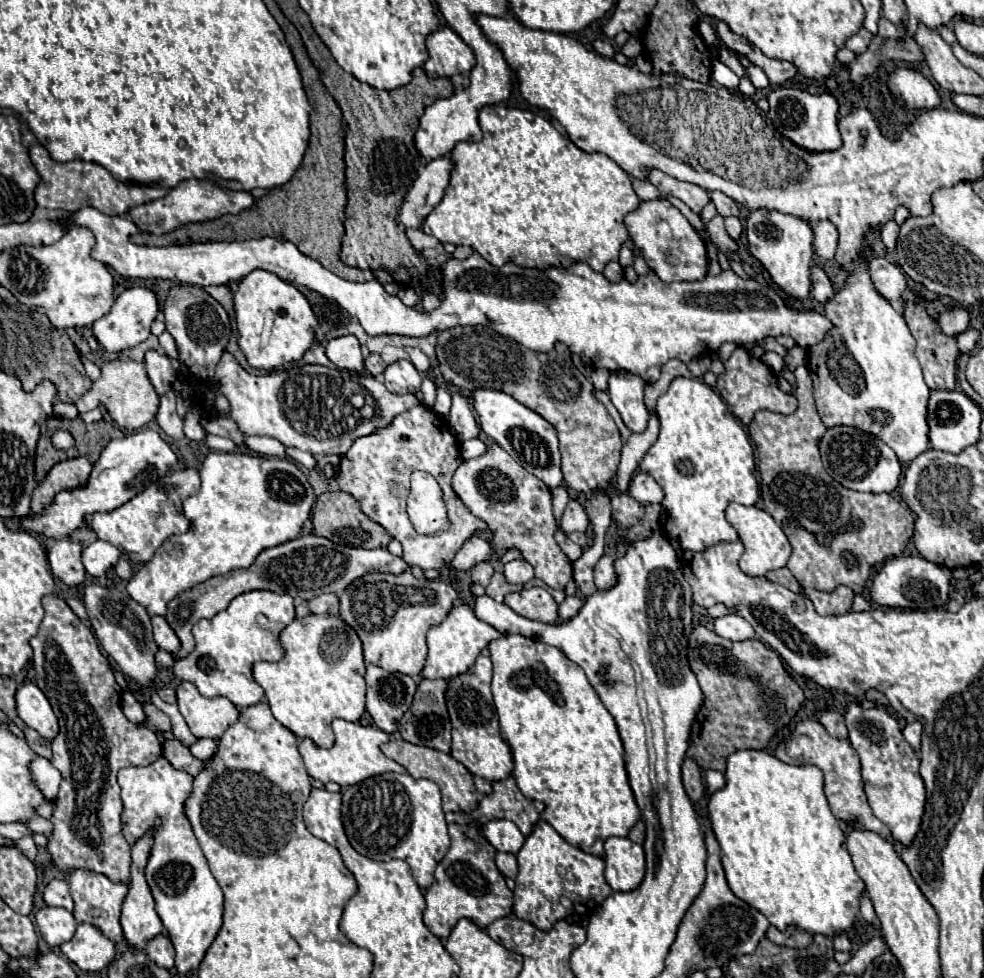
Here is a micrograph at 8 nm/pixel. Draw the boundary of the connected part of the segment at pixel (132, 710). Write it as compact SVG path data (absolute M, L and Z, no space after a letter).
M125 692L125 694L121 696L121 702L119 702L119 704L121 704L121 712L125 714L125 718L127 718L129 722L139 724L139 722L145 720L145 712L143 712L141 704L137 702L137 698L135 698L133 694Z

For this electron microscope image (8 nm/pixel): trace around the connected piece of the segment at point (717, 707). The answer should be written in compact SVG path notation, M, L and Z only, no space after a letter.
M695 626L689 640L689 664L691 670L697 674L699 686L705 694L705 702L695 718L687 756L693 758L703 770L713 768L723 772L727 756L735 750L763 750L769 740L777 734L777 730L791 722L791 718L805 700L803 690L789 676L779 654L773 648L765 646L759 638L731 642L717 636L713 630L707 630L705 626Z

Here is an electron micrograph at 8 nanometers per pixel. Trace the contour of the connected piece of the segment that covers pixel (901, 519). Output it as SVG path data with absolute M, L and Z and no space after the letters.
M805 366L795 372L797 410L793 414L777 414L759 410L747 426L759 452L761 484L769 490L773 504L765 510L791 542L791 558L787 568L801 588L823 592L835 590L839 584L861 592L871 576L871 568L883 564L891 556L901 556L913 536L913 512L891 494L865 494L843 488L821 464L815 438L825 434L823 422L815 410L813 380Z

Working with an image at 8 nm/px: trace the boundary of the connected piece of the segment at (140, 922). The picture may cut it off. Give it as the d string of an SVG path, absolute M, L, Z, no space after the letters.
M149 828L137 842L131 844L131 858L133 858L131 880L129 880L129 892L127 892L127 898L123 902L123 912L121 912L121 926L123 926L125 940L139 950L145 950L147 942L163 932L163 922L161 922L161 918L155 910L155 900L153 900L153 894L149 894L149 886L147 886L147 880L145 880L145 866L147 866L147 860L151 856L155 830L157 828Z

